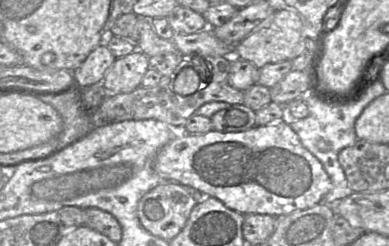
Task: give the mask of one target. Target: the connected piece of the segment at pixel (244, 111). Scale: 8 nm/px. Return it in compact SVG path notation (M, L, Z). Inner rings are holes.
M232 104L212 117L213 129L220 132L242 132L256 125L256 112L244 104Z

